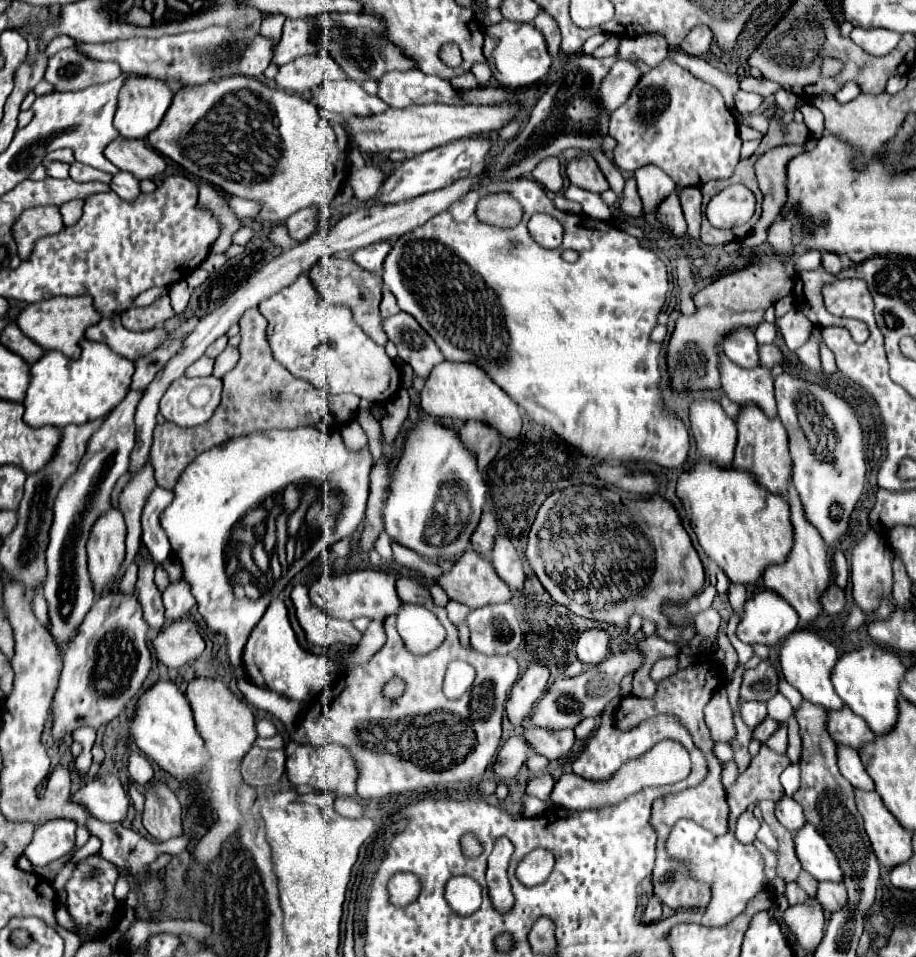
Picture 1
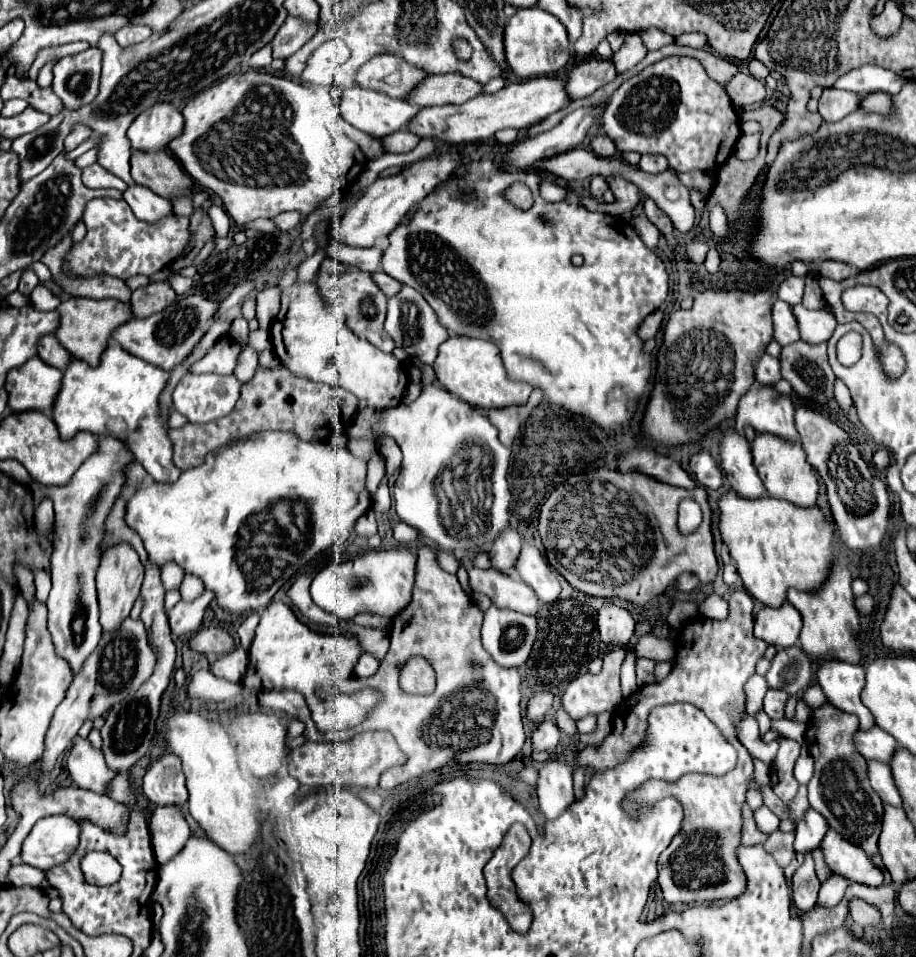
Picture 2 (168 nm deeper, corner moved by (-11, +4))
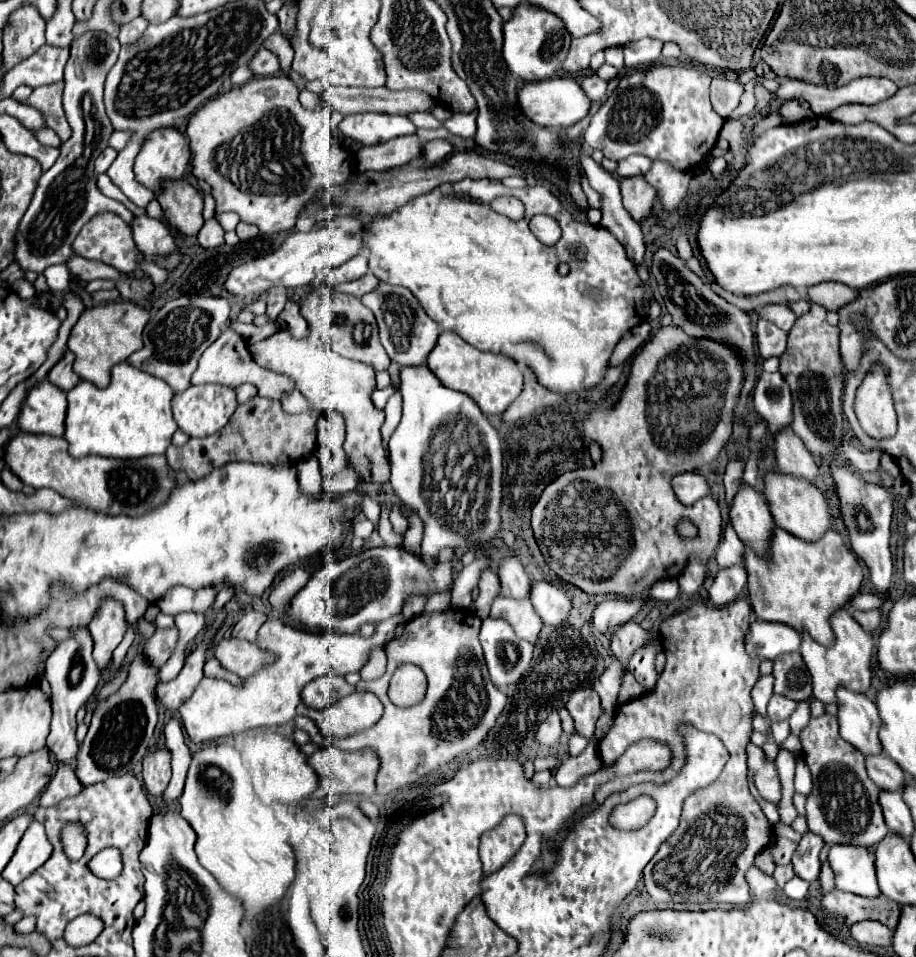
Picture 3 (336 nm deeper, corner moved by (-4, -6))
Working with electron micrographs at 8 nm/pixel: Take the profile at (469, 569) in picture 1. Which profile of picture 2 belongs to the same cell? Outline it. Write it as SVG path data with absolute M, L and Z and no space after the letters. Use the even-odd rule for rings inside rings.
M471 567L469 569L469 585L473 587L473 591L489 595L489 599L497 607L513 609L523 615L537 617L541 611L541 605L543 605L539 601L539 597L535 597L533 589L527 583L523 583L521 579L515 581L497 569L485 571L485 569Z

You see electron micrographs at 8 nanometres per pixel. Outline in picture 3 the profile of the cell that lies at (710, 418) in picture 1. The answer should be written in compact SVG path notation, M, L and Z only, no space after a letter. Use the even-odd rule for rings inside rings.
M740 481L732 499L730 523L746 545L754 547L758 553L766 553L774 521L764 495L744 481Z

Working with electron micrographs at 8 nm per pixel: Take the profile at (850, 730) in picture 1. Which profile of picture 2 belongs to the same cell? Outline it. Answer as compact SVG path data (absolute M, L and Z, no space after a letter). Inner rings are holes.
M877 725L869 731L859 731L855 735L855 745L865 759L875 759L883 763L889 763L893 753L897 751L897 741L889 733L883 733L883 729L879 729Z

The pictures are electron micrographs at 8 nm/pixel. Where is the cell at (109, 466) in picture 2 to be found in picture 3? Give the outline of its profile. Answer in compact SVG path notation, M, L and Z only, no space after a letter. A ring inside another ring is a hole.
M72 627L70 637L60 641L52 655L46 659L46 681L52 687L52 731L48 735L48 749L54 753L56 761L72 767L76 771L78 767L78 751L80 745L76 741L76 711L92 697L92 693L98 687L98 665L92 659L92 635L86 627Z

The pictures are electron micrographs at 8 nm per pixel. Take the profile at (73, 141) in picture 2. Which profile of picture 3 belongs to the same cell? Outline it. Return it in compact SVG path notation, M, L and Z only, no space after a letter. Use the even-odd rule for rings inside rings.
M60 81L60 83L36 87L32 91L32 95L28 99L20 101L20 103L28 105L28 107L36 107L44 115L46 127L50 127L52 131L56 131L56 135L60 137L60 141L66 143L70 139L70 127L68 127L68 121L64 119L64 111L62 111L62 103L60 103L62 85L64 83Z

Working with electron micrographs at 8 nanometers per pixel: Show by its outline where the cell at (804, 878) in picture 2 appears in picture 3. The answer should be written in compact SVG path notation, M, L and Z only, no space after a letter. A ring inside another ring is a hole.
M794 877L794 879L790 879L790 881L786 883L786 887L784 887L784 893L786 893L790 899L802 901L802 899L806 899L806 895L808 895L808 887L810 887L810 883L806 883L806 881L800 881L798 877Z

